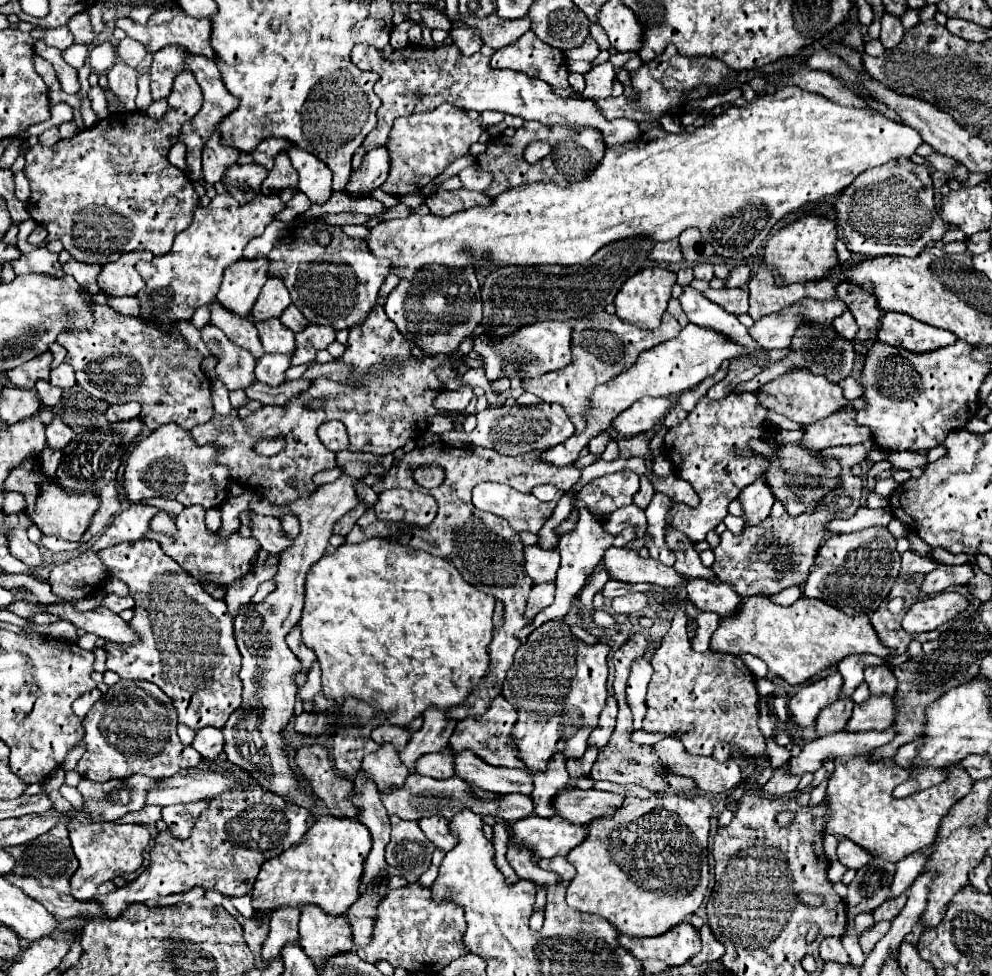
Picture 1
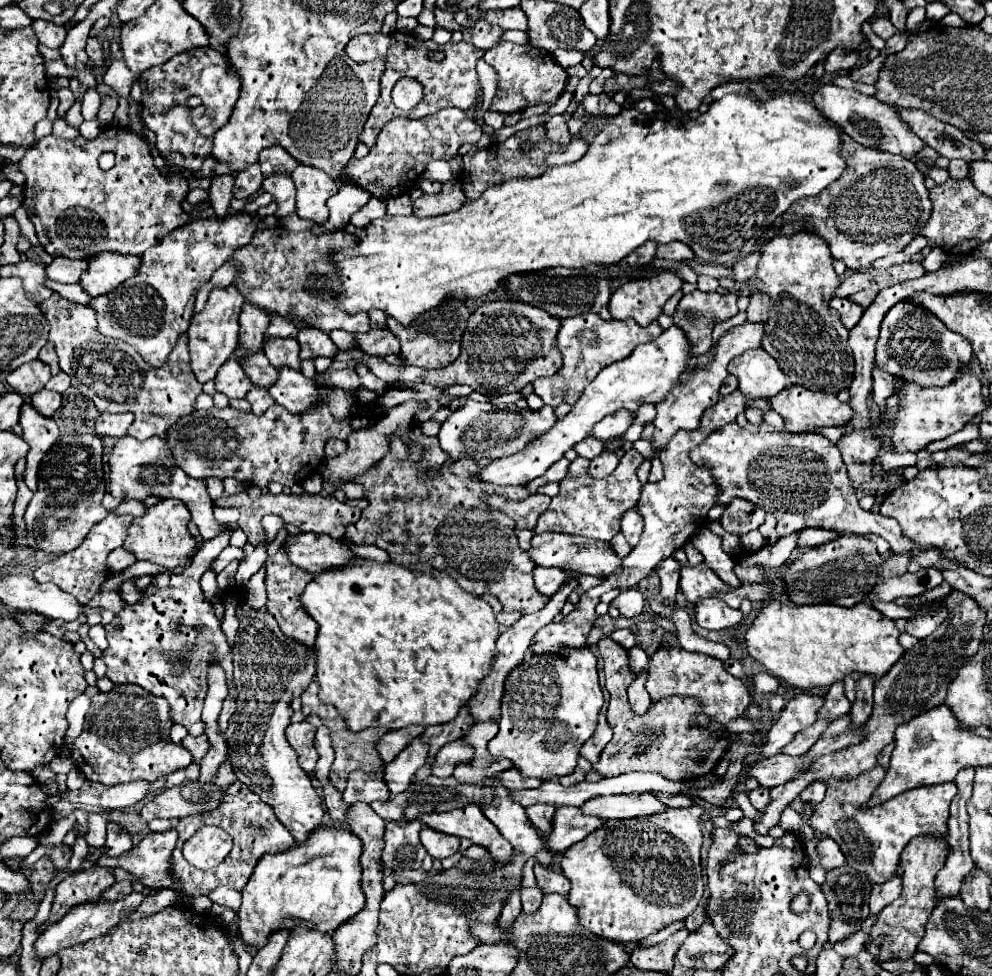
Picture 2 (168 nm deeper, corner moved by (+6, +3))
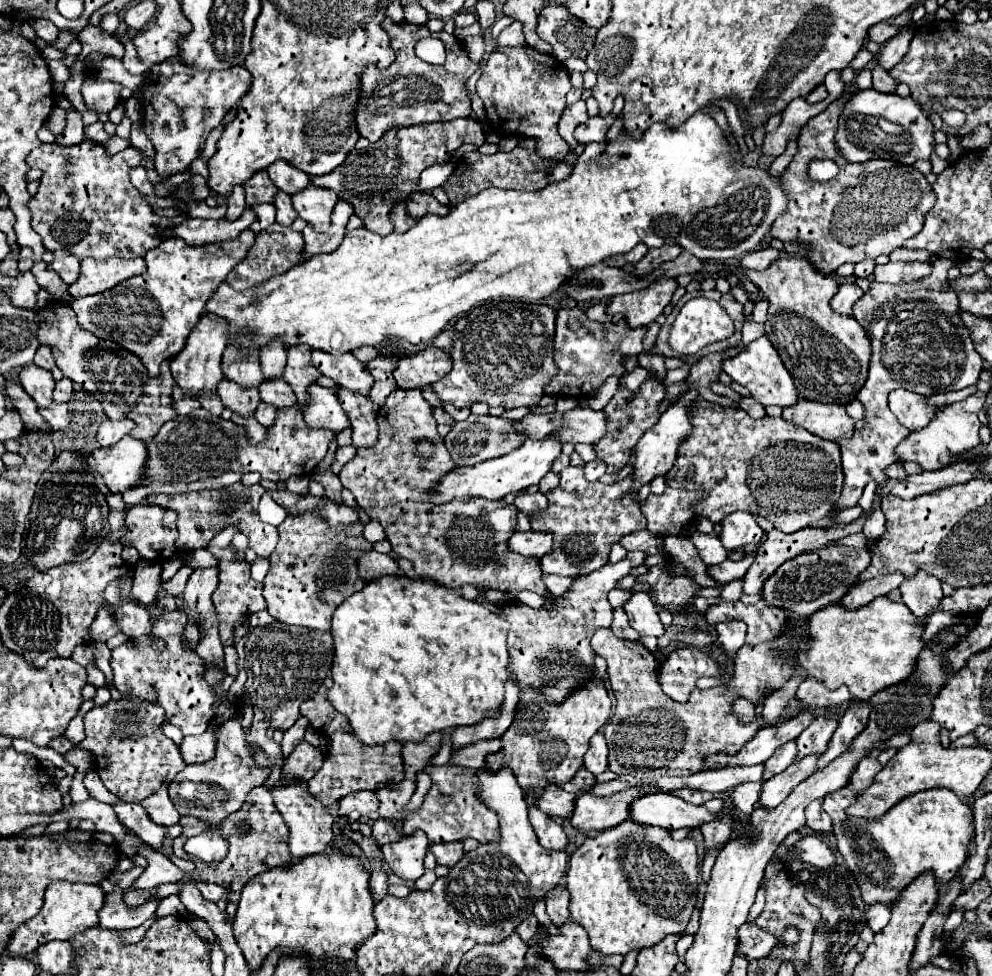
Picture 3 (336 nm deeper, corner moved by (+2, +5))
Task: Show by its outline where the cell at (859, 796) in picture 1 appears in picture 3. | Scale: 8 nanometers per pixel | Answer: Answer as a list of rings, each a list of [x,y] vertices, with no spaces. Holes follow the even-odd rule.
[[[862,758],[850,782],[838,792],[828,794],[822,808],[832,818],[838,852],[844,856],[848,870],[852,870],[864,904],[872,906],[876,902],[884,902],[886,906],[894,906],[898,894],[924,872],[932,872],[938,886],[956,876],[968,858],[968,844],[974,838],[974,818],[972,810],[952,790],[944,788],[922,790],[908,796],[874,822],[848,816],[844,812],[846,806],[854,802],[858,792],[872,784],[878,770],[882,770],[882,766],[876,758]]]

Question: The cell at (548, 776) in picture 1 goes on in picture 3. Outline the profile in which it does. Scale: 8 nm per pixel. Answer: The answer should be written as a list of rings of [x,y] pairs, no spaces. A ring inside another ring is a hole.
[[[530,808],[528,812],[530,812],[530,822],[538,836],[538,842],[546,850],[564,850],[568,846],[568,836],[564,834],[562,826],[558,826],[552,818],[548,818],[538,808]]]

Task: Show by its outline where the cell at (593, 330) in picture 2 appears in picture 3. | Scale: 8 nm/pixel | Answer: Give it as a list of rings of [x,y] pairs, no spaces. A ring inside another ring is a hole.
[[[562,308],[556,312],[556,338],[554,338],[554,362],[558,374],[546,384],[544,392],[550,396],[572,396],[584,398],[592,396],[608,376],[624,374],[624,362],[630,356],[638,356],[642,348],[644,328],[630,330],[626,320],[616,324],[606,322],[598,324],[586,318],[586,312],[580,308]]]

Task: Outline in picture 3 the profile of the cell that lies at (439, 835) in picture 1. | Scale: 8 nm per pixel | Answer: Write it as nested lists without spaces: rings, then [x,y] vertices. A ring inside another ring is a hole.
[[[448,842],[448,844],[432,844],[430,852],[436,856],[436,864],[444,864],[448,868],[452,868],[462,856],[462,842]]]

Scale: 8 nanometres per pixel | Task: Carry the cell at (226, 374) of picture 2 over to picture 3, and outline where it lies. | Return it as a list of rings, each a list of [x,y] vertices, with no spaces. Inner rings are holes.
[[[222,380],[220,386],[218,386],[218,396],[224,404],[224,408],[232,410],[234,414],[240,414],[244,418],[252,416],[258,402],[260,402],[260,394],[256,388],[250,388],[250,390],[244,390],[240,386],[234,386],[232,382],[228,380]]]

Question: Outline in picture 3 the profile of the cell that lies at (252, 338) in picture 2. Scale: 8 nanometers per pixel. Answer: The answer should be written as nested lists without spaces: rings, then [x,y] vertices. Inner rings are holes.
[[[236,346],[226,348],[226,352],[222,356],[224,376],[242,388],[258,388],[258,384],[264,380],[258,358],[256,356],[238,358],[236,352],[240,352]]]

